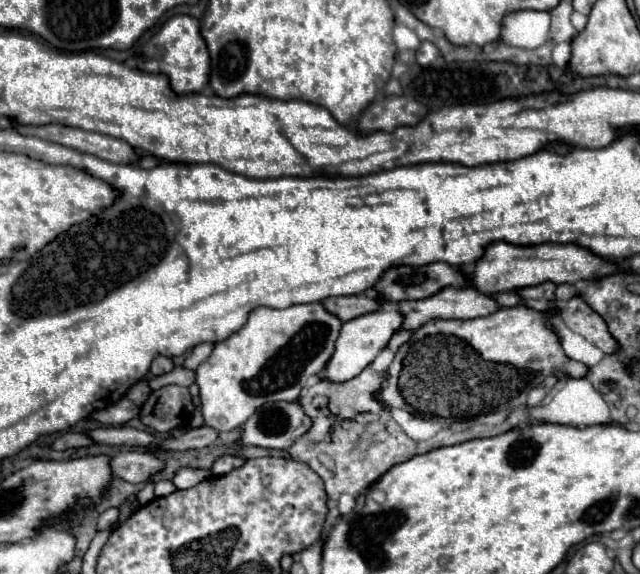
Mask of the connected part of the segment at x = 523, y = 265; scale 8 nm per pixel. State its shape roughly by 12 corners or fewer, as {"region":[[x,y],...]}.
{"region":[[489,243],[469,283],[497,295],[607,275],[575,245]]}

